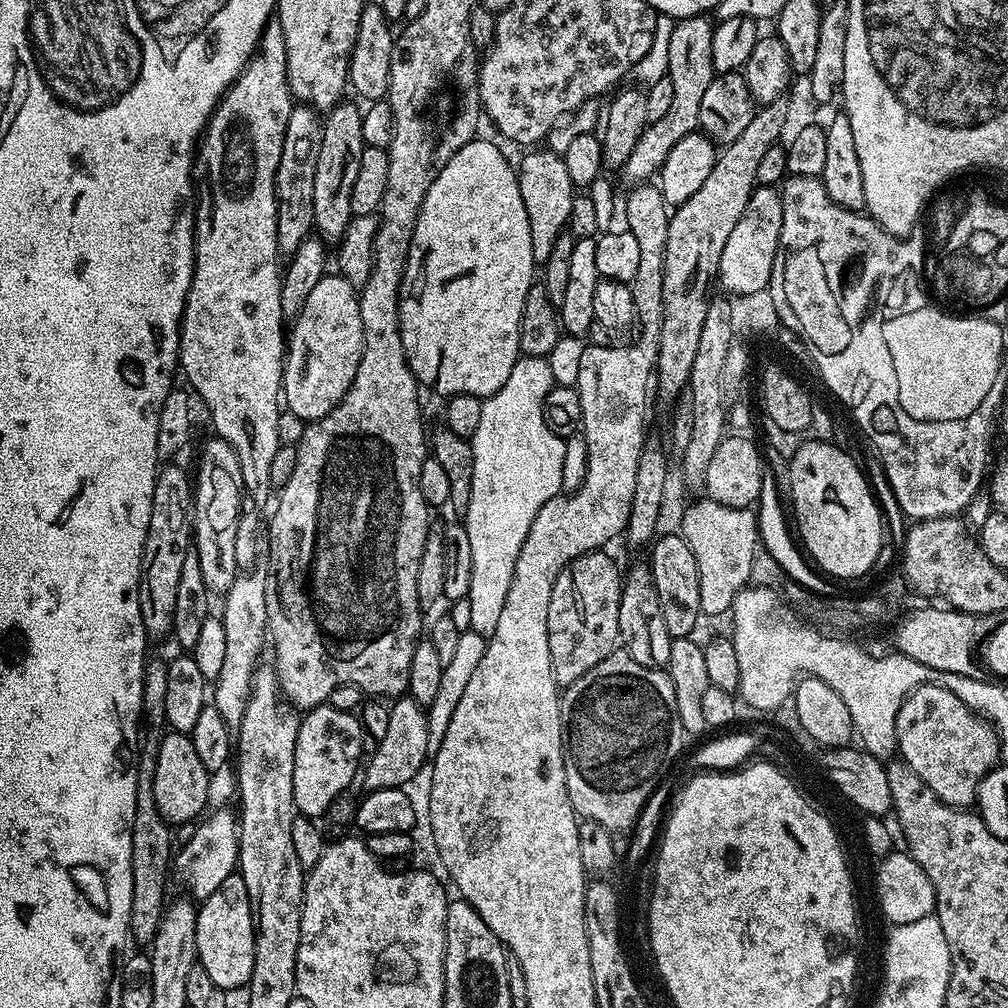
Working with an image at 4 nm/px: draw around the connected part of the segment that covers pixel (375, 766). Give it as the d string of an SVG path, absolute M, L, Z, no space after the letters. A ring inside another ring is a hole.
M400 698L389 707L388 713L390 727L386 729L386 738L379 740L375 752L367 757L362 768L362 780L364 776L365 789L368 790L404 788L411 785L418 770L421 770L430 760L428 713L425 705L411 698Z

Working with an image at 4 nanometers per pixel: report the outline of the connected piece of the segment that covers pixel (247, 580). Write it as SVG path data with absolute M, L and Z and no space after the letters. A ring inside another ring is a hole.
M256 566L237 575L228 592L223 593L224 613L219 613L220 630L226 634L226 652L222 658L221 672L210 692L210 704L222 714L222 722L233 730L239 729L242 714L246 714L246 702L250 698L252 679L261 663L260 651L266 648L268 615L266 614L266 590L270 583L267 567Z

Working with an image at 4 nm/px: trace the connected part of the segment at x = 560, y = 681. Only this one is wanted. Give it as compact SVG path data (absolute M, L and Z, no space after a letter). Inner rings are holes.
M604 550L587 552L586 554L582 554L578 558L574 558L573 560L571 560L570 563L568 563L568 565L566 565L565 568L562 569L562 571L560 571L560 573L558 574L558 578L554 582L554 590L550 594L550 602L548 603L548 613L546 614L546 630L548 631L547 637L548 637L548 641L550 642L550 666L552 667L552 676L555 678L557 685L559 685L561 689L568 688L574 682L578 682L578 678L582 678L582 674L586 674L586 670L594 670L594 666L598 666L598 662L602 662L602 658L606 658L607 656L609 656L609 654L611 654L611 652L617 651L618 648L618 641L620 638L620 631L618 630L618 606L620 605L620 586L622 583L622 568L620 572L619 566L616 565L615 562L612 561L611 558L608 557L606 553L607 551Z

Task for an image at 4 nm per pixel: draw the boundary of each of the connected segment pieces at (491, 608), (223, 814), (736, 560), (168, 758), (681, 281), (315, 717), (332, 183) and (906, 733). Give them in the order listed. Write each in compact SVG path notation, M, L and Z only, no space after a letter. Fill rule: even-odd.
M521 355L514 362L514 370L510 370L510 378L502 382L502 390L484 400L478 430L474 430L470 437L474 456L473 490L467 515L462 520L464 529L470 534L470 554L474 558L474 563L470 565L467 598L471 607L470 629L486 638L492 636L494 626L498 626L502 602L506 602L506 590L510 590L522 542L526 542L526 534L530 534L530 526L538 510L542 510L546 502L556 499L562 492L565 437L550 431L544 421L544 399L557 383L548 363L542 356Z
M220 808L217 812L209 811L198 823L197 833L190 842L178 848L174 856L174 876L180 879L180 884L185 888L187 895L193 901L202 902L228 876L237 871L240 858L240 829L238 816L235 811ZM209 815L209 816L208 816ZM208 816L208 817L207 817ZM205 819L205 820L204 820Z
M701 498L684 512L679 531L684 541L694 550L700 579L700 610L705 617L731 613L734 598L743 588L749 587L752 567L758 552L756 514L752 508L731 508Z
M173 731L161 735L158 758L154 766L154 802L158 806L158 814L162 814L162 818L169 825L196 820L209 807L208 780L210 773L198 759L191 735Z
M781 98L769 104L759 105L750 118L746 130L734 138L734 142L723 145L722 151L717 155L714 162L714 170L710 170L706 182L686 198L686 202L675 205L674 211L668 218L668 229L666 230L666 258L664 259L664 277L660 283L660 301L664 307L660 318L660 345L658 346L658 358L654 369L654 384L660 387L662 395L668 402L675 401L676 396L690 382L690 370L694 367L694 358L698 350L698 342L702 334L702 321L706 318L710 293L713 291L712 282L717 279L719 273L719 260L726 247L726 242L734 226L750 202L753 189L756 188L756 175L758 174L758 161L766 150L777 147L780 135L788 124L787 99Z
M325 702L309 708L303 713L298 730L298 738L294 746L294 798L292 799L295 811L301 816L309 818L323 817L326 806L334 802L334 798L345 795L352 784L352 779L357 779L358 769L365 755L362 750L362 738L366 735L359 715L343 712Z
M341 102L327 109L323 117L322 151L314 173L314 232L328 246L339 245L346 234L346 226L352 221L350 194L354 191L362 150L366 146L362 138L364 113L361 105L348 103Z
M937 684L918 686L902 702L896 723L896 747L899 759L907 762L942 802L955 808L968 808L976 799L976 787L984 775L1001 763L995 727L966 706L958 694Z

